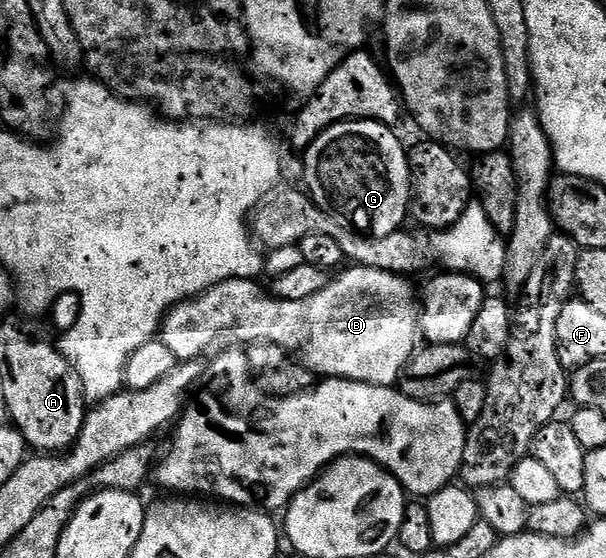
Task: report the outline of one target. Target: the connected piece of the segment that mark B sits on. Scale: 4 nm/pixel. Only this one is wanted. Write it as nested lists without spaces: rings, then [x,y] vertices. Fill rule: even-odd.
[[[356,264],[348,268],[330,280],[323,292],[315,292],[307,300],[283,300],[261,294],[252,278],[223,280],[223,284],[215,284],[196,298],[174,306],[162,321],[159,341],[175,352],[178,363],[205,356],[201,354],[216,344],[220,334],[233,337],[237,344],[308,344],[335,356],[337,363],[346,366],[346,371],[359,382],[393,386],[419,338],[415,290],[409,287],[410,279],[400,274]]]

